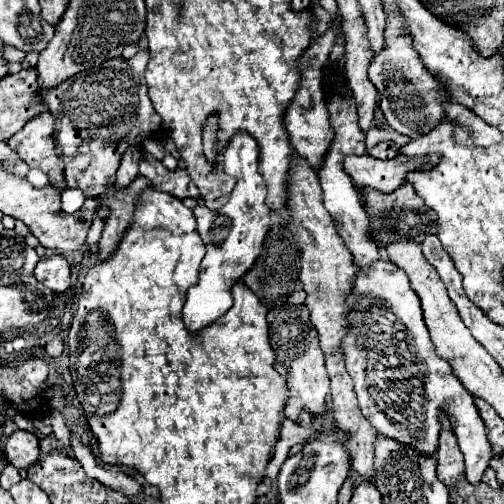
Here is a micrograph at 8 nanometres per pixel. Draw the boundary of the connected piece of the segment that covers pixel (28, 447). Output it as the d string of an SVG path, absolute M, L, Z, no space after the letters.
M16 430L8 442L2 448L8 464L12 464L18 470L28 470L36 460L40 460L40 448L38 438L32 432Z

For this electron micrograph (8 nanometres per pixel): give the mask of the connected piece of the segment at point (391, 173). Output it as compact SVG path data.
M368 154L364 156L346 156L344 158L344 172L354 180L354 184L380 190L380 192L394 192L404 182L408 172L428 172L432 164L440 160L438 156L424 156L424 158L408 158L404 154L392 160L378 160Z

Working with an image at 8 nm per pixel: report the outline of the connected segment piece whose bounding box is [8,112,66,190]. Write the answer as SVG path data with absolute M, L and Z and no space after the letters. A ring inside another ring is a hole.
M42 112L40 116L32 118L18 134L8 140L8 144L30 168L44 170L50 176L50 182L64 190L64 166L56 156L54 116L50 112Z

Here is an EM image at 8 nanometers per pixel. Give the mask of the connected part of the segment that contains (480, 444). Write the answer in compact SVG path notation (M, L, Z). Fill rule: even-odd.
M378 260L370 264L368 270L360 270L358 278L354 282L354 294L348 300L352 306L352 312L348 314L350 332L344 338L344 358L346 358L346 370L354 380L354 388L358 394L360 410L368 418L368 422L376 428L378 434L392 438L404 446L416 448L418 452L424 452L424 456L432 456L436 452L438 436L442 430L440 416L442 412L448 416L452 430L458 438L458 446L464 454L466 462L466 478L470 484L480 484L482 474L490 466L492 458L492 446L486 436L484 422L480 420L478 408L474 404L474 396L460 384L460 380L454 376L452 368L436 354L434 344L428 336L428 328L422 318L422 308L416 292L410 288L408 276L394 266L388 260Z

